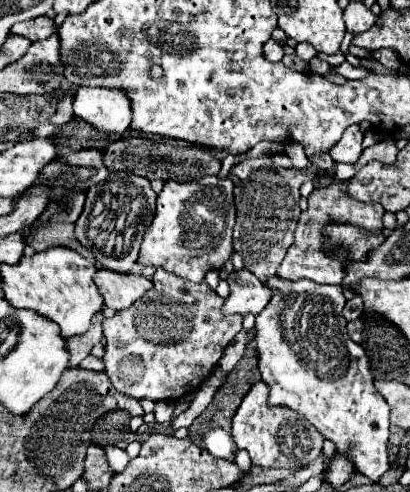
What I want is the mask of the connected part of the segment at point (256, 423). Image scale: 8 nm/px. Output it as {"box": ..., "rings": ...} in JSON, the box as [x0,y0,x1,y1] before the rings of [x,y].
{"box":[232,381,324,469],"rings":[[[258,381],[244,395],[236,415],[232,417],[232,437],[240,449],[246,449],[252,457],[252,465],[260,467],[280,467],[292,469],[296,465],[308,465],[316,461],[322,453],[324,435],[310,425],[300,413],[294,413],[288,407],[272,407],[268,403],[268,385]]]}

